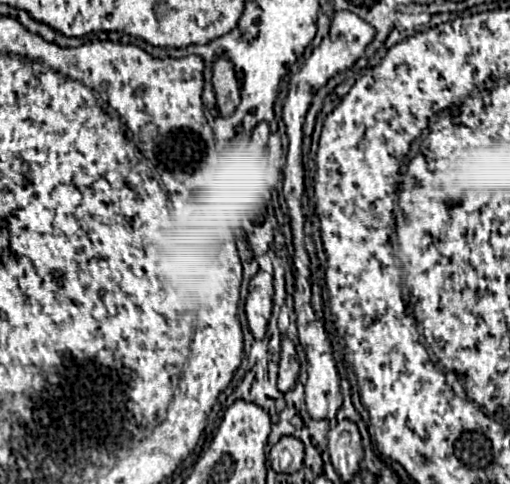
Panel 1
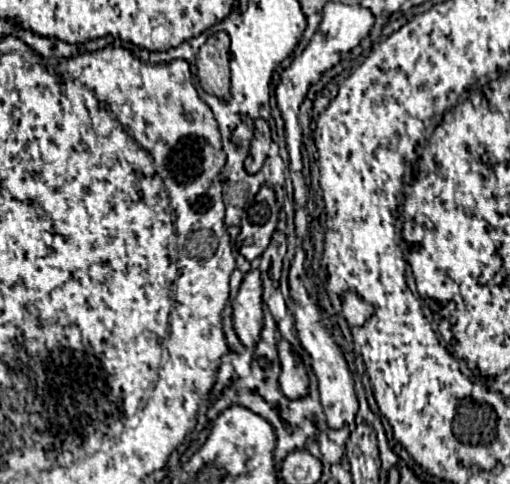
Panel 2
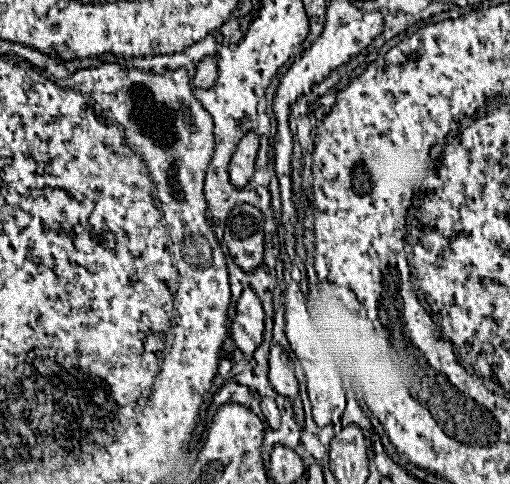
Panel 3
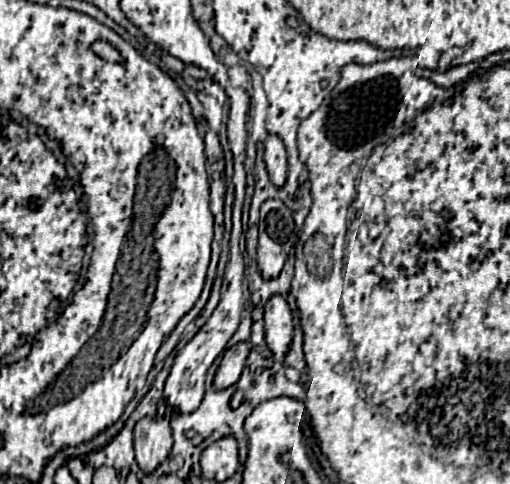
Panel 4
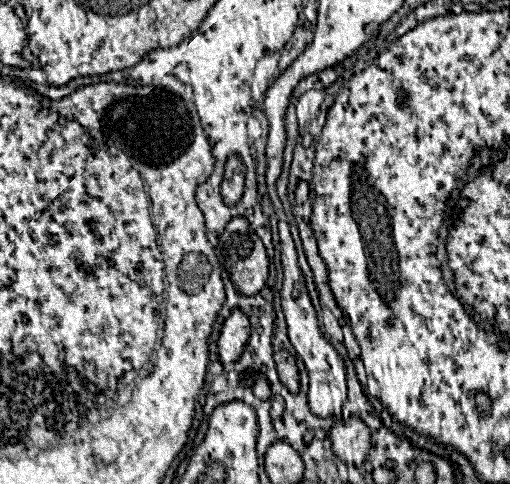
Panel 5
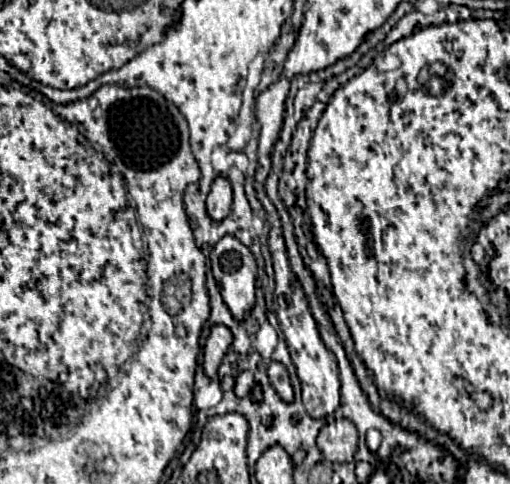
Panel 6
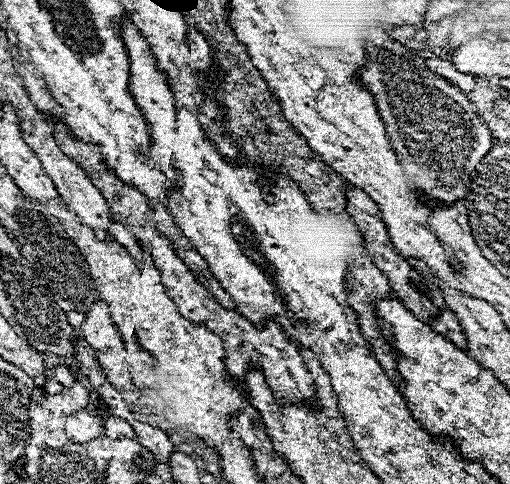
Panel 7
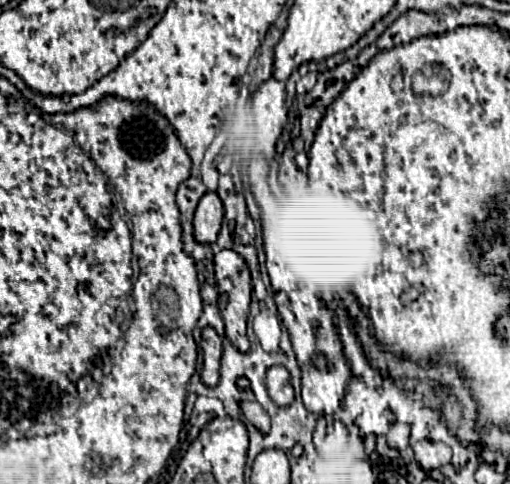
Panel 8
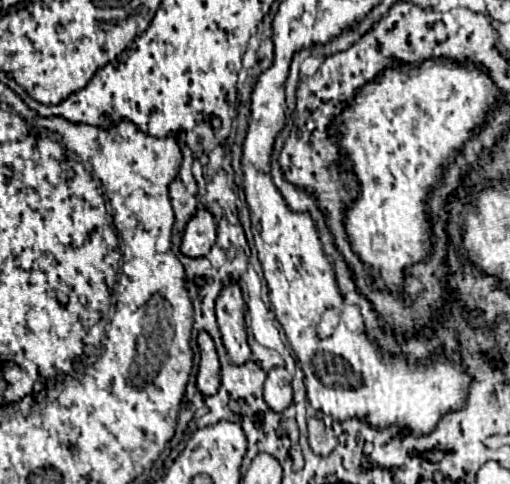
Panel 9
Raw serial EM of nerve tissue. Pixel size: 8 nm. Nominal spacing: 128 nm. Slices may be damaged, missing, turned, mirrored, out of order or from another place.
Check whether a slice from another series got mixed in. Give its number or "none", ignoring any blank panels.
7

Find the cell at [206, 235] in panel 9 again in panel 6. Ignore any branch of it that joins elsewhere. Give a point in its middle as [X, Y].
[220, 199]

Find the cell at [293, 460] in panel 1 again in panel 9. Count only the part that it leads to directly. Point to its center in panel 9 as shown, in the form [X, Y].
[263, 479]

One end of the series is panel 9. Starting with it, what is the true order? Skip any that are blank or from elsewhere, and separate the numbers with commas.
9, 8, 6, 5, 4, 3, 2, 1

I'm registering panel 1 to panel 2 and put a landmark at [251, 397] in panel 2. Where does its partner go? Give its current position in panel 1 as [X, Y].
[250, 392]

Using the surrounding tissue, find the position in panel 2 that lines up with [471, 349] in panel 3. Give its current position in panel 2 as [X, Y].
[479, 342]

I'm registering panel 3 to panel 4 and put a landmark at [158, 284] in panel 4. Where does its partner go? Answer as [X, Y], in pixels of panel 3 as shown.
[363, 295]

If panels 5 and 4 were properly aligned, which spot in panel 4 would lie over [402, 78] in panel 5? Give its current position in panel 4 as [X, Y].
[113, 73]

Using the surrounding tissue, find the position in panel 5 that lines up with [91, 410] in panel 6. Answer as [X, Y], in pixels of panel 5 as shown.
[97, 404]

